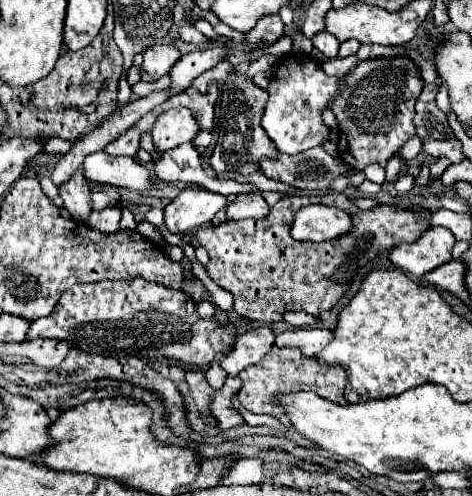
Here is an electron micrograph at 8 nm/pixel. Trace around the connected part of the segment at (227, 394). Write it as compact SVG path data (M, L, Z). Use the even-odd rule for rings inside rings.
M227 376L225 386L221 390L217 390L217 394L213 398L211 410L213 410L213 418L219 422L221 430L229 430L229 428L235 428L235 426L243 424L243 416L231 406L231 396L239 388L241 388L241 378Z

